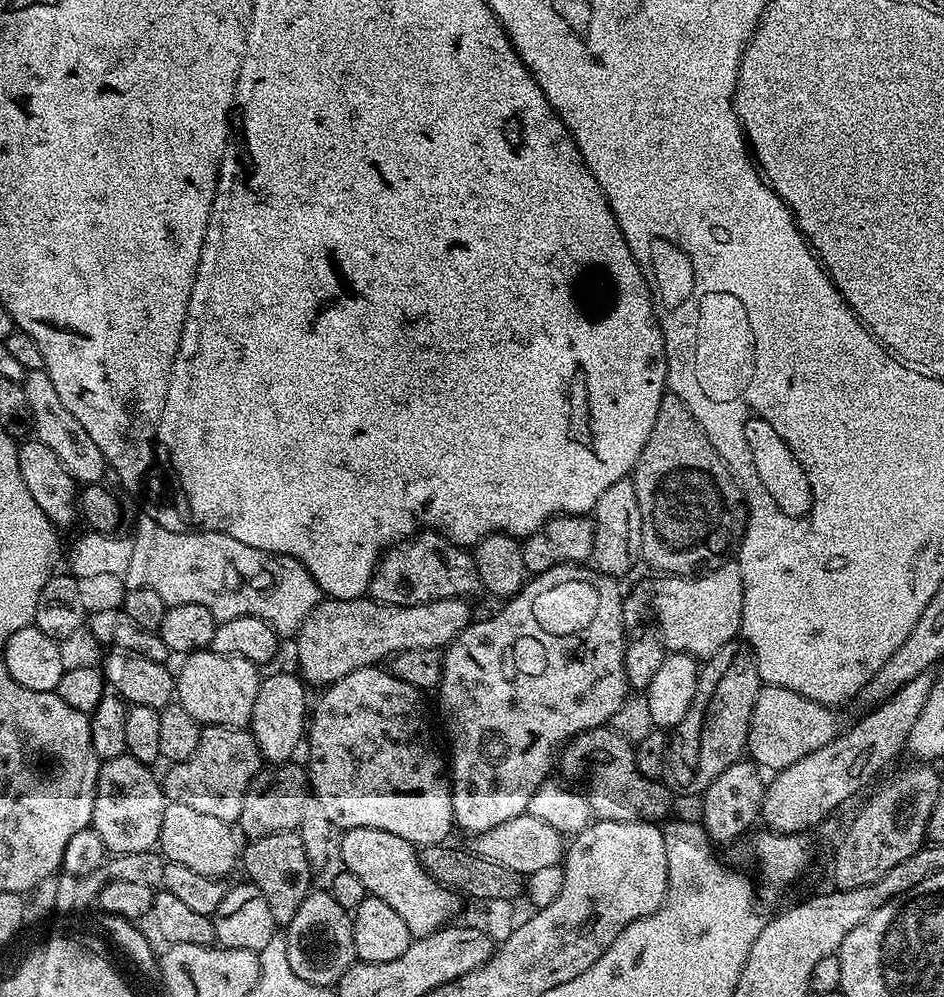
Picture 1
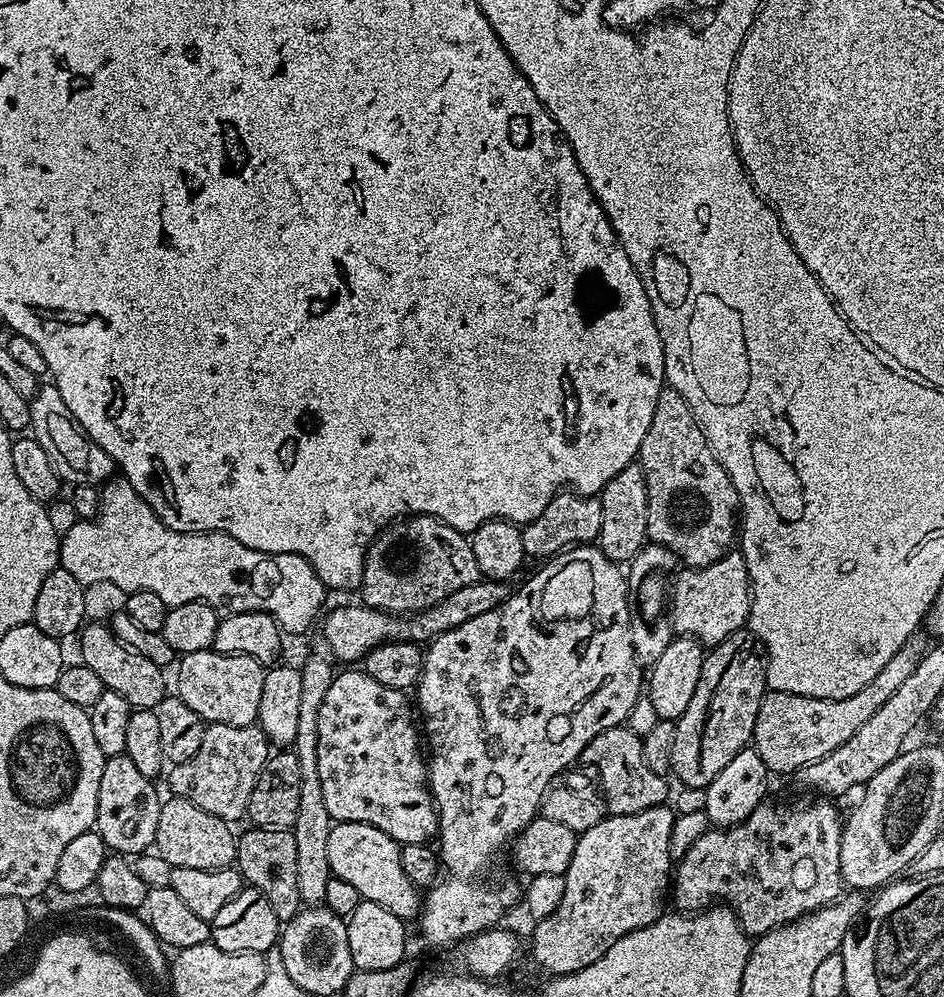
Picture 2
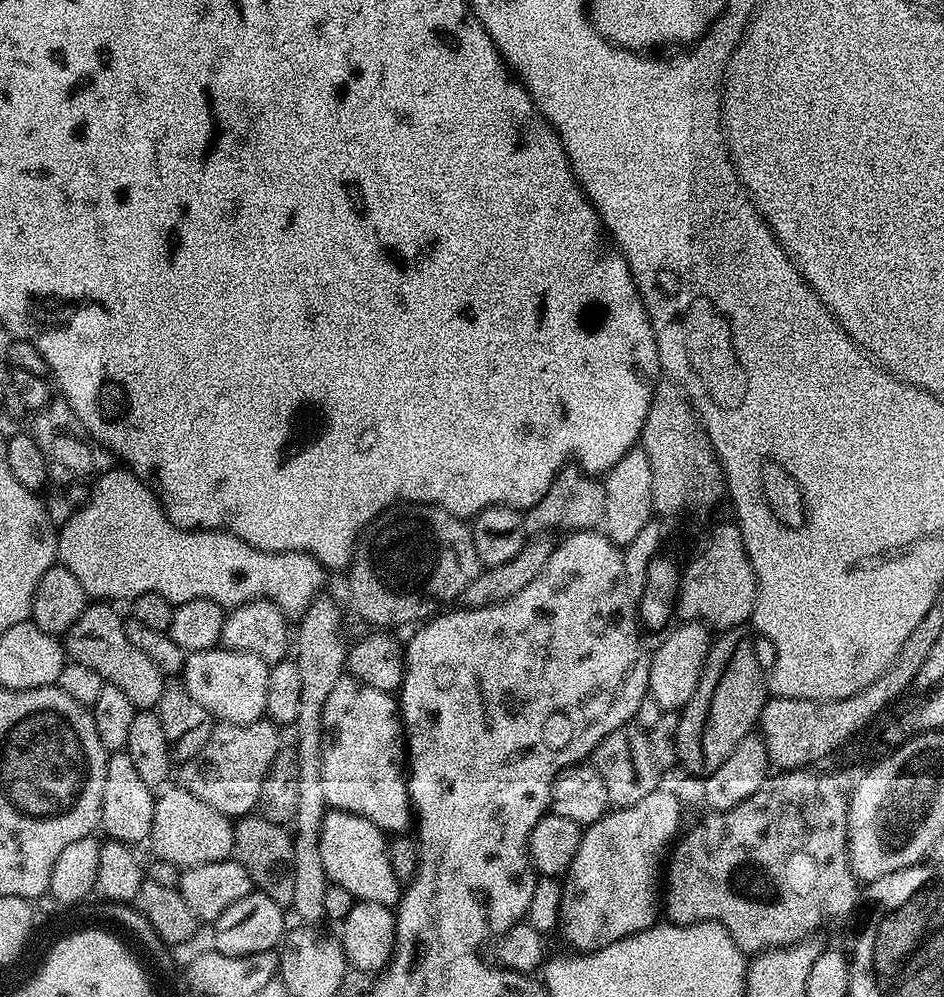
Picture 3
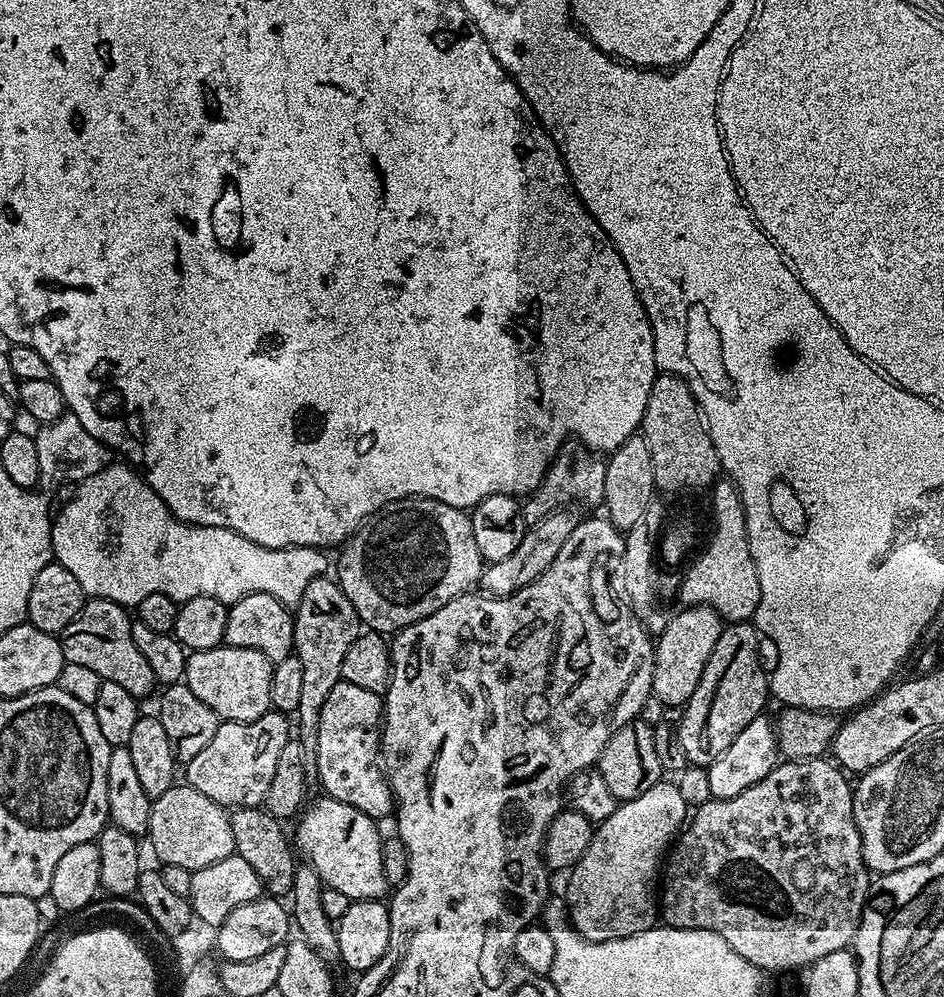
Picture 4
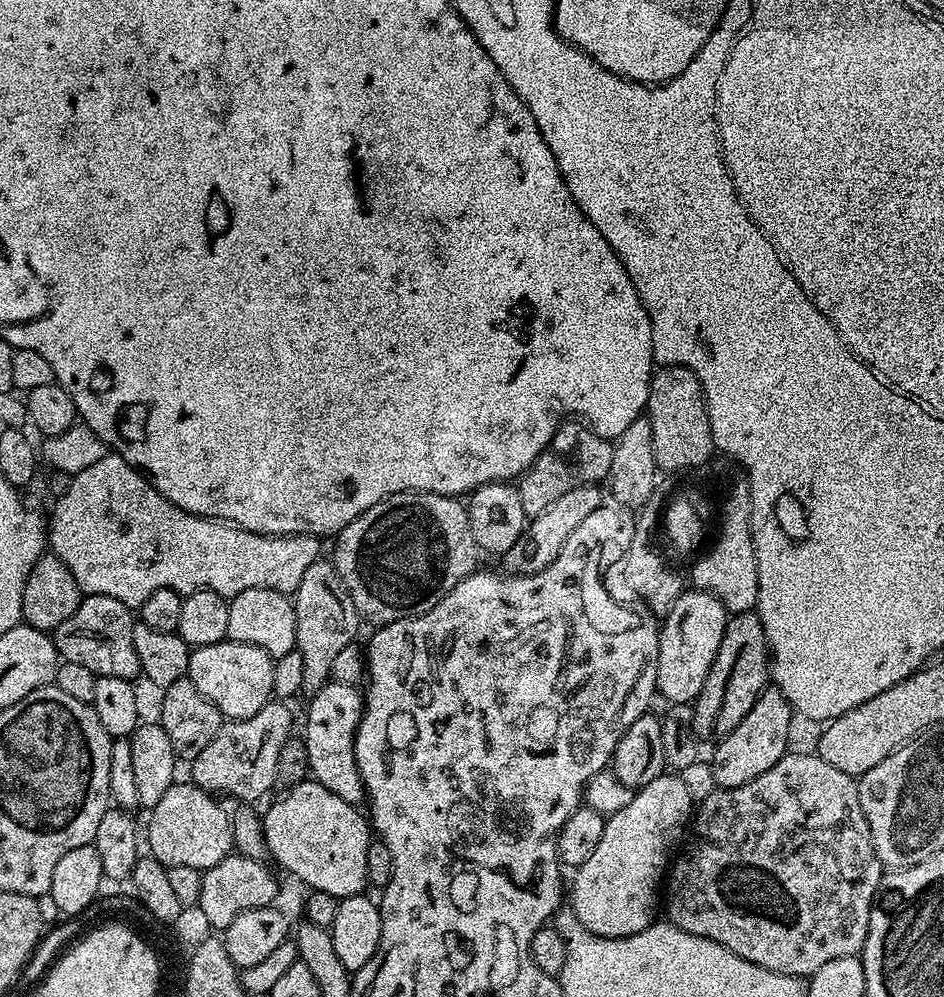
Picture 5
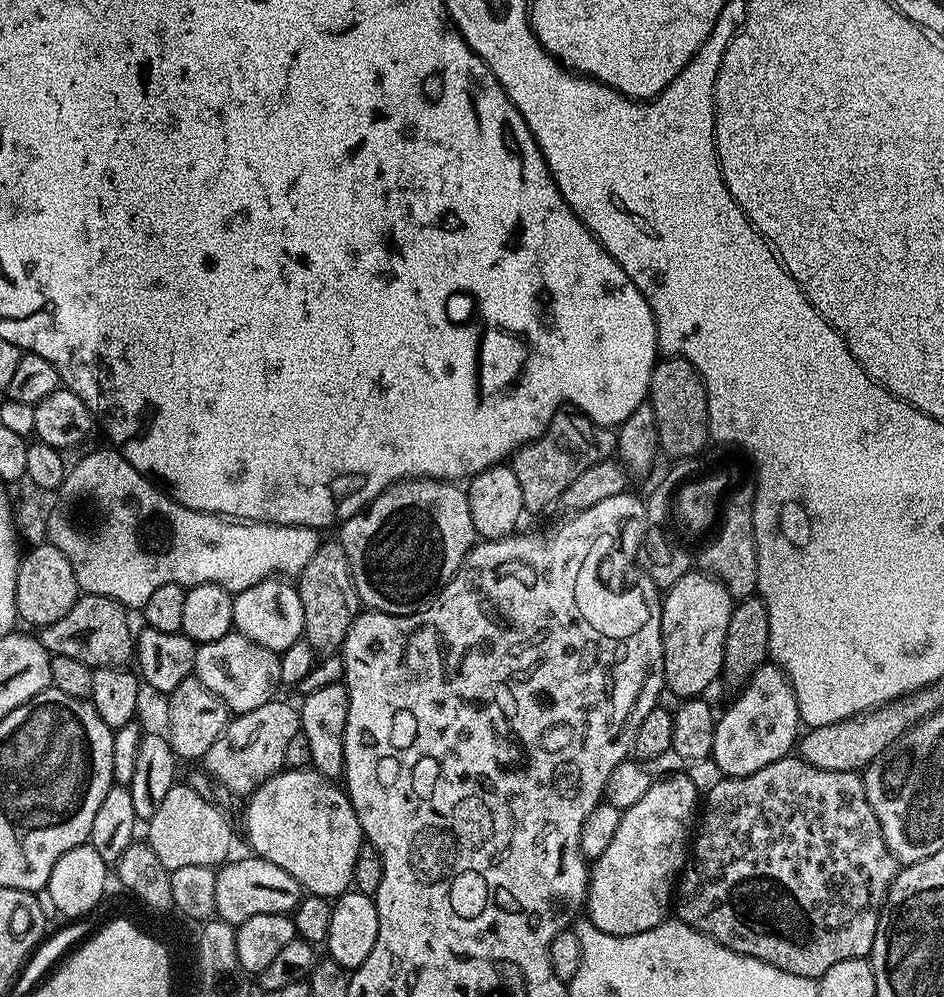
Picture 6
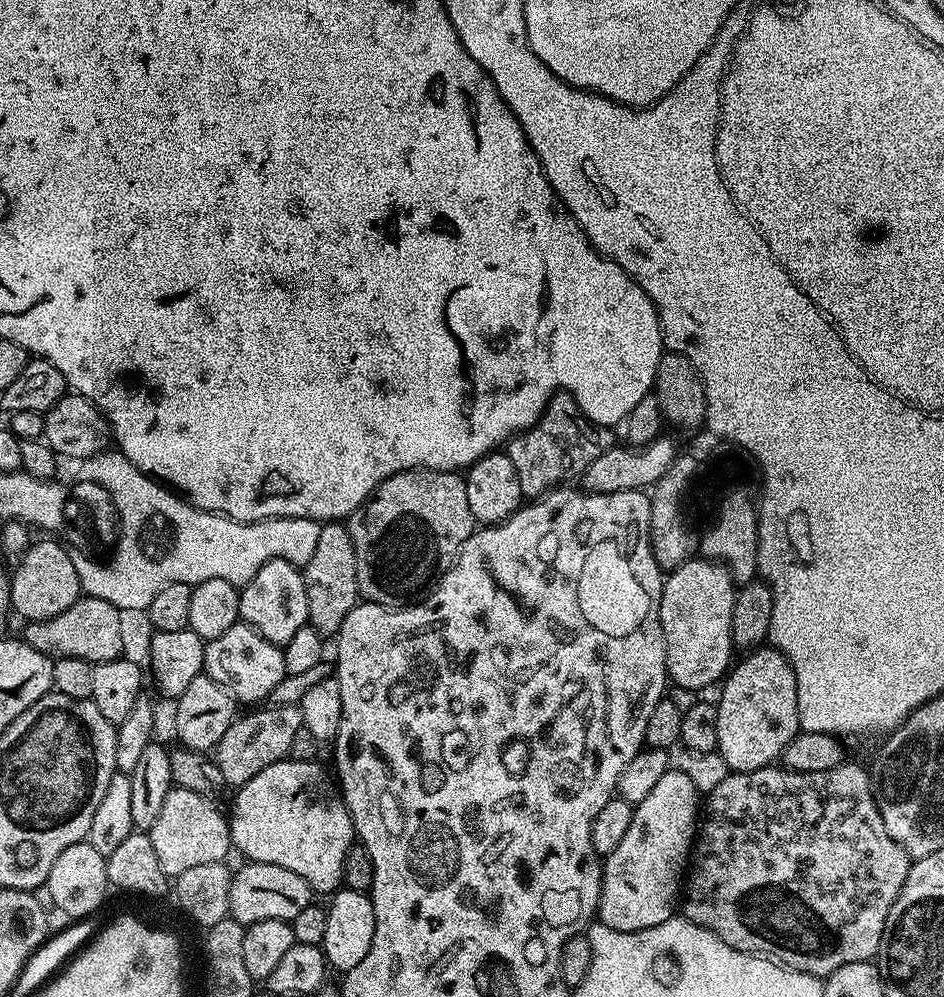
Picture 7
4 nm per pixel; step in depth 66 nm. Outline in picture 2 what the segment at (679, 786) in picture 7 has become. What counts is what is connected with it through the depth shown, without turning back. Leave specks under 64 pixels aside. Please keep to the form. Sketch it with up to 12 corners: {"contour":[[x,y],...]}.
{"contour":[[668,806],[577,835],[556,909],[545,977],[598,962],[665,915]]}

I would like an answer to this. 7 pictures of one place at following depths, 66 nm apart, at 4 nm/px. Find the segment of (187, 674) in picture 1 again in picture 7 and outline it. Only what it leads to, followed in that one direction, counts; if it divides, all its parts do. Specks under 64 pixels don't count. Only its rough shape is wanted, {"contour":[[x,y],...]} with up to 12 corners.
{"contour":[[238,622],[205,643],[203,675],[256,706],[285,678],[284,650]]}

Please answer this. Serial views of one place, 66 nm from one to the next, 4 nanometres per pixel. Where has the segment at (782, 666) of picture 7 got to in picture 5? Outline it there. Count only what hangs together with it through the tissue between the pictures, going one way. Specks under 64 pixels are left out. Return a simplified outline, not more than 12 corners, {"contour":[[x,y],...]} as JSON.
{"contour":[[765,687],[719,737],[717,788],[737,788],[789,751],[794,713]]}

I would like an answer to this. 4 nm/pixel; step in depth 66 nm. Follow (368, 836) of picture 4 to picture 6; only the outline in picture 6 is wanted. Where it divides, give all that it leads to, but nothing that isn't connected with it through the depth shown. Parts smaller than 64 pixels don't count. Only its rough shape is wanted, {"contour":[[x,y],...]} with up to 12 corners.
{"contour":[[289,768],[247,797],[248,840],[305,893],[353,887],[347,791]]}

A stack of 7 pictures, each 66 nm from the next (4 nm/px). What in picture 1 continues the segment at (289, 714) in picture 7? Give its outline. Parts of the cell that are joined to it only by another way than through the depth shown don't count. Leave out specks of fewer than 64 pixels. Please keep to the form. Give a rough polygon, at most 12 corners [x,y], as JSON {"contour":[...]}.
{"contour":[[201,727],[165,801],[235,825],[262,757],[248,728]]}

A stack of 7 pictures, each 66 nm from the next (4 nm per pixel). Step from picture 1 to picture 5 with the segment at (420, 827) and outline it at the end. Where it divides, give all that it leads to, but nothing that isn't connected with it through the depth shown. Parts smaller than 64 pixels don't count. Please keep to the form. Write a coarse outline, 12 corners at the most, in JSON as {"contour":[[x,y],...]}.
{"contour":[[355,684],[313,693],[302,737],[311,779],[363,805]]}

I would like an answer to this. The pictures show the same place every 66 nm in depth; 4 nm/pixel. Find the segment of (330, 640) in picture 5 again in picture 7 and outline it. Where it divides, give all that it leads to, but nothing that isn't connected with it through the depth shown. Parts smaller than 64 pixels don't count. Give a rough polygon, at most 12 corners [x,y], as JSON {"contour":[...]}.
{"contour":[[328,522],[303,565],[308,624],[339,633],[358,603],[347,527]]}

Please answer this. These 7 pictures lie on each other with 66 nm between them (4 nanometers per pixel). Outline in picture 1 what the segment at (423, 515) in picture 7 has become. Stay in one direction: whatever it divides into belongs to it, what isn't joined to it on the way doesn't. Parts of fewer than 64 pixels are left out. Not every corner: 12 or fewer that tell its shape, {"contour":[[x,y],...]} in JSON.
{"contour":[[421,530],[385,551],[371,599],[418,606],[481,591],[473,553]]}

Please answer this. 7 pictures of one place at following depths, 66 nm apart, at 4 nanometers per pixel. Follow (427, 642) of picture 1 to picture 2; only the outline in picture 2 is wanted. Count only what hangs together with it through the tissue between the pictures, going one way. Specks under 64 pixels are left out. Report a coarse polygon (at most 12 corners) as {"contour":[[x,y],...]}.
{"contour":[[481,579],[421,612],[363,602],[324,620],[341,665],[391,640],[430,642],[494,610],[510,595]]}

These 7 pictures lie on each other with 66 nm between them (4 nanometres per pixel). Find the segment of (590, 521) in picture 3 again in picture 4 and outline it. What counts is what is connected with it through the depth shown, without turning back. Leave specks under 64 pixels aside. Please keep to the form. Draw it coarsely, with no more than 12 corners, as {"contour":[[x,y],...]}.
{"contour":[[569,438],[523,501],[525,525],[603,505],[605,457]]}

